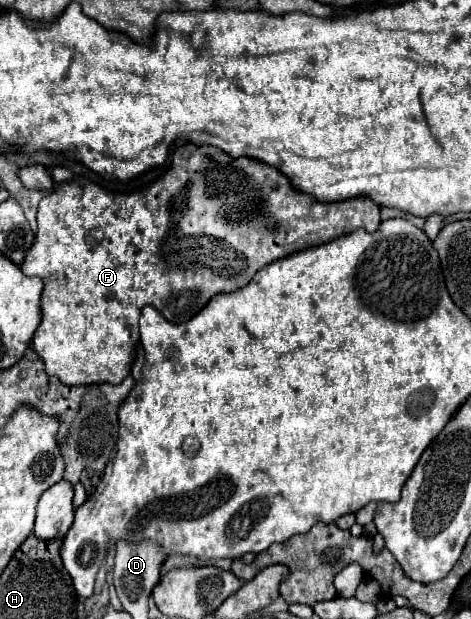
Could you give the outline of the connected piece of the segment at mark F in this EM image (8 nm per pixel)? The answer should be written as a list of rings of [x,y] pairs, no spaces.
[[[185,143],[185,145],[179,145],[175,149],[175,153],[171,157],[171,167],[167,169],[167,173],[143,191],[107,193],[99,185],[95,185],[93,181],[89,181],[85,177],[69,181],[69,183],[61,183],[55,191],[51,191],[49,195],[45,195],[39,201],[37,223],[39,223],[39,227],[37,227],[35,243],[31,245],[31,249],[25,255],[25,261],[21,263],[21,271],[25,275],[37,275],[45,283],[45,289],[43,289],[43,321],[35,331],[33,349],[43,359],[47,373],[55,375],[65,385],[91,385],[91,383],[119,385],[129,375],[131,365],[135,361],[135,351],[137,351],[140,344],[139,318],[141,309],[145,305],[153,305],[159,313],[163,313],[163,317],[167,317],[173,323],[185,323],[195,313],[199,313],[211,301],[213,295],[231,293],[231,291],[237,291],[237,289],[245,287],[261,267],[265,267],[265,265],[269,265],[269,263],[273,263],[281,257],[287,257],[291,253],[297,253],[297,251],[327,243],[335,237],[347,235],[355,229],[375,231],[381,223],[381,217],[379,217],[379,205],[373,203],[371,199],[349,199],[349,201],[337,201],[337,203],[319,203],[311,195],[297,193],[291,187],[289,179],[283,173],[279,173],[275,167],[269,167],[261,161],[247,159],[247,157],[233,159],[217,147],[209,147],[209,145],[195,147],[191,143]]]

